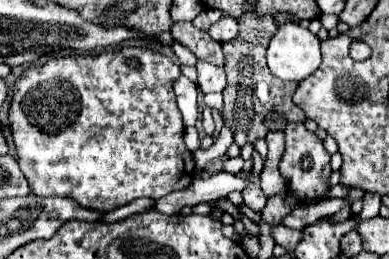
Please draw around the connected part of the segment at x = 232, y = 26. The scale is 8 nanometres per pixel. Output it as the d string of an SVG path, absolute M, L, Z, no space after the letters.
M220 18L216 24L212 24L212 28L208 30L208 34L216 42L232 40L238 34L238 20L236 18Z

